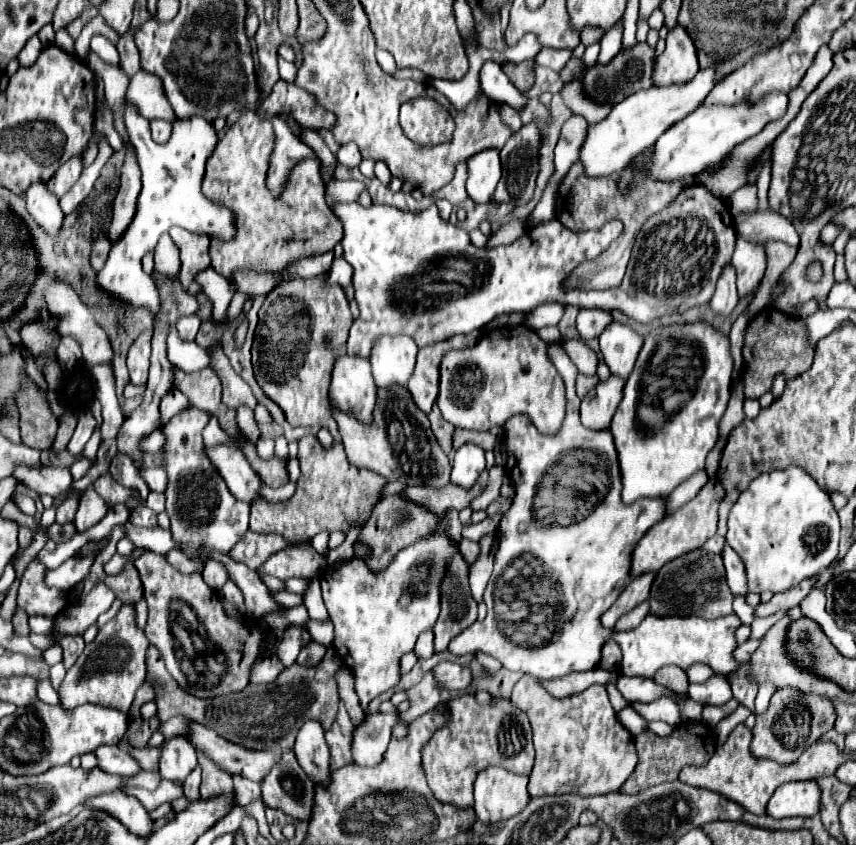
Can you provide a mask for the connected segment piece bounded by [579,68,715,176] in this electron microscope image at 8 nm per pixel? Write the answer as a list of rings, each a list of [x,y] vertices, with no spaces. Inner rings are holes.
[[[707,68],[707,70],[701,70],[687,84],[681,84],[681,86],[673,84],[673,86],[663,86],[663,88],[651,86],[615,104],[605,120],[597,124],[589,124],[587,128],[585,142],[579,150],[579,162],[583,164],[585,174],[587,176],[609,176],[621,170],[621,166],[625,166],[625,162],[629,162],[633,154],[639,154],[641,150],[647,150],[649,146],[653,146],[653,142],[669,126],[673,126],[673,122],[697,110],[701,102],[705,100],[705,94],[709,94],[709,90],[713,88],[713,84],[715,84],[715,72]]]

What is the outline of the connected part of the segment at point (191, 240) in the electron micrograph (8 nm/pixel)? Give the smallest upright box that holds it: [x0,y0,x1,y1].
[169,226,211,288]

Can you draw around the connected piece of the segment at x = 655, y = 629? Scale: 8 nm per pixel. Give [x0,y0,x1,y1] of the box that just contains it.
[617,614,741,678]

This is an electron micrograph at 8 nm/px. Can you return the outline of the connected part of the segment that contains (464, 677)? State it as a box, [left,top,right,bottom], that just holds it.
[433,662,471,690]

